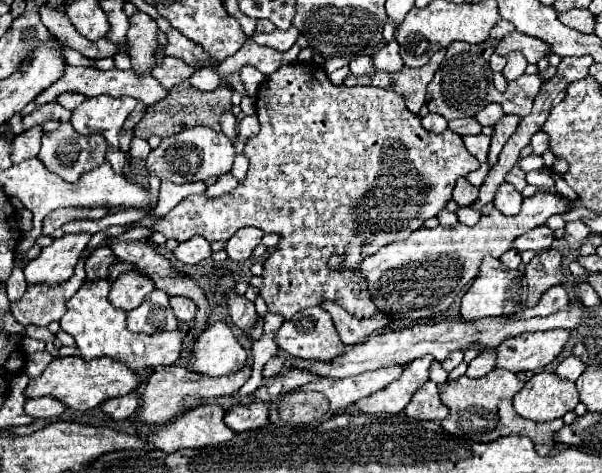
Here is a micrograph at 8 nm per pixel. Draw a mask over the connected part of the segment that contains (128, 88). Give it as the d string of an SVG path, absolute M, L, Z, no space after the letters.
M69 65L69 67L65 69L65 75L63 75L59 81L55 81L49 89L45 89L33 103L29 103L29 105L21 111L21 115L25 117L25 115L29 115L33 109L37 109L37 107L41 107L41 105L45 105L45 103L55 101L57 95L61 95L61 93L65 93L65 91L83 93L85 97L97 97L97 95L103 95L103 93L105 93L105 95L111 95L111 97L129 95L129 97L133 97L133 99L143 101L147 107L167 97L167 89L165 89L151 73L137 75L137 73L131 71L131 69L129 69L129 71L119 71L119 69L101 71L101 69L95 69L95 67L71 67L71 65Z

